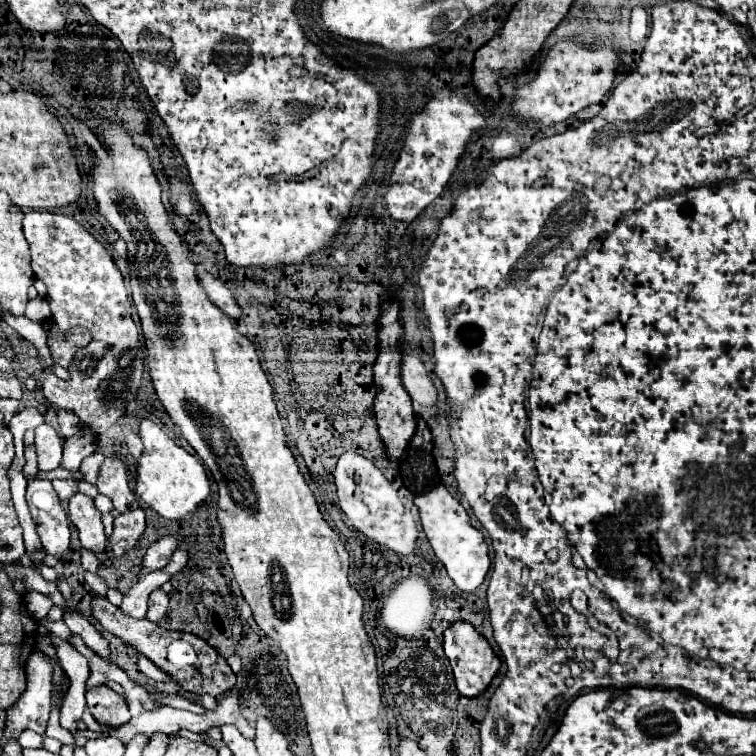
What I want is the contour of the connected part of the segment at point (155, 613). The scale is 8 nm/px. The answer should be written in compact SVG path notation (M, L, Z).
M155 590L149 596L149 612L147 612L147 620L151 622L159 622L165 614L167 614L167 604L169 604L169 596L163 590Z

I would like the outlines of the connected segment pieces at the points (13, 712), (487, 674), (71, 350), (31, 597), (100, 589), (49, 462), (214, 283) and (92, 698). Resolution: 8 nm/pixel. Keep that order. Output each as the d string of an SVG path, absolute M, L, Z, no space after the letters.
M33 652L29 656L25 670L27 670L27 690L17 700L17 704L7 710L7 726L1 742L7 738L17 738L17 734L21 734L21 730L27 728L37 730L37 734L45 734L51 712L53 666L41 652Z
M455 622L445 630L443 648L445 648L445 654L451 662L459 694L465 698L475 698L475 696L483 694L487 690L487 686L491 684L491 680L495 678L495 674L499 672L499 666L501 666L501 660L495 656L489 642L471 624Z
M45 320L43 330L47 332L47 346L51 350L51 358L55 364L67 368L69 362L73 360L75 352L91 342L89 330L83 330L81 326L69 328L67 332L59 332L57 326L51 320Z
M25 594L25 604L27 604L27 610L33 618L41 620L47 616L49 608L53 606L53 602L50 598L45 598L43 594Z
M85 571L84 578L89 587L92 588L99 596L106 596L108 588L105 580L103 580L101 576L97 573Z
M43 422L35 428L35 448L39 456L39 470L49 472L61 464L63 438L57 434L53 426Z
M199 270L197 276L199 276L199 280L201 280L201 286L203 286L205 292L209 294L211 302L215 302L215 306L219 306L229 318L239 320L239 318L241 318L241 308L239 308L237 300L233 298L233 294L229 292L229 288L227 288L223 282L219 282L217 278L213 278L211 274L203 272L203 270Z
M97 686L87 690L87 706L93 718L101 726L121 726L131 720L131 714L125 702L117 692L107 686Z

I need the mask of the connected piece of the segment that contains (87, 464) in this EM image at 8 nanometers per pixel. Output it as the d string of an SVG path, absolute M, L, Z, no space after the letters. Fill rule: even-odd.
M95 452L95 454L91 454L91 456L87 456L87 458L83 460L83 464L81 464L81 472L85 474L85 480L87 480L87 482L95 484L97 474L99 474L99 466L101 466L103 458L105 458L105 456L103 456L101 452Z

